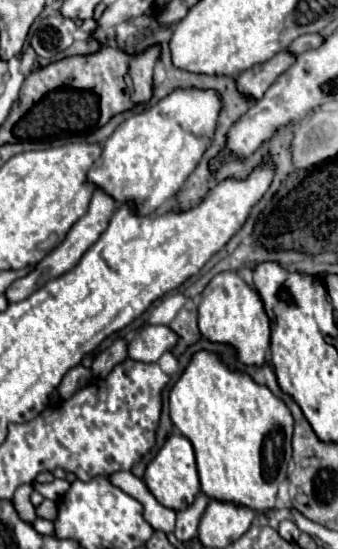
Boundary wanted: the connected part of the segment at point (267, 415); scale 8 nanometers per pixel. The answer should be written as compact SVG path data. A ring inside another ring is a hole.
M198 350L170 390L170 418L194 446L202 492L214 500L236 502L256 512L274 508L278 484L286 478L286 468L292 458L294 420L286 404L274 396L268 386L256 384L246 372L230 370L218 352Z

